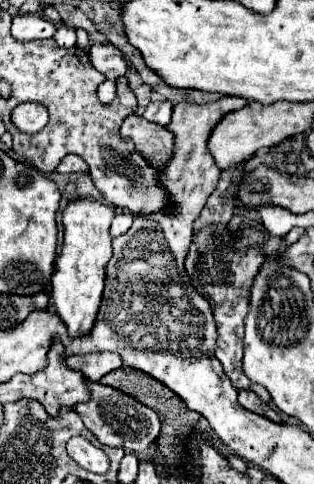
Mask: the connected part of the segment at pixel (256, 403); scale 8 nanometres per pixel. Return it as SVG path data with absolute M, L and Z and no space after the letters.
M240 391L240 393L238 393L238 401L240 401L240 405L242 405L244 409L254 411L254 413L258 413L258 415L270 419L270 421L282 423L280 413L274 411L272 407L268 407L268 405L266 405L258 395L256 395L256 393L252 393L252 391Z

